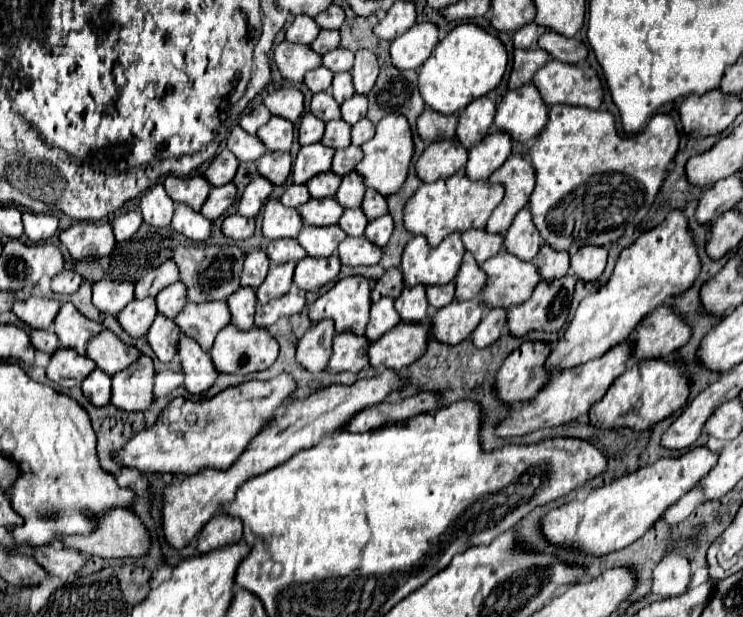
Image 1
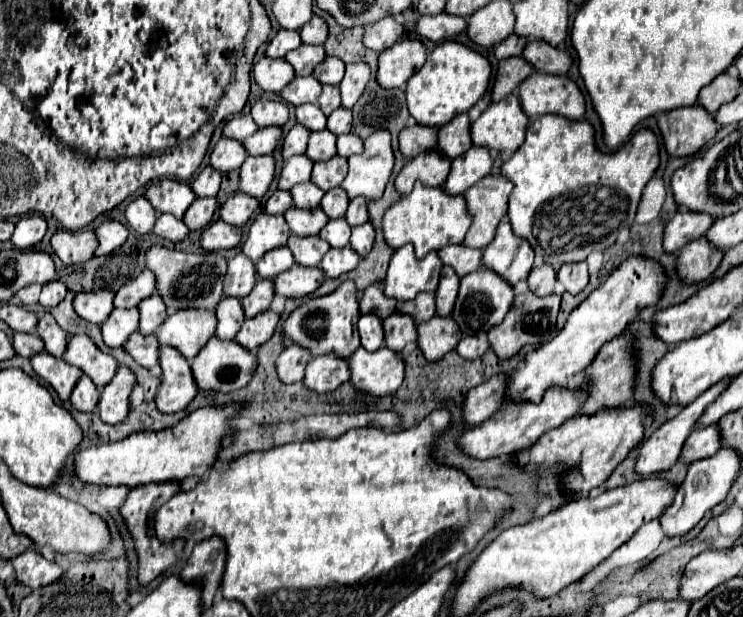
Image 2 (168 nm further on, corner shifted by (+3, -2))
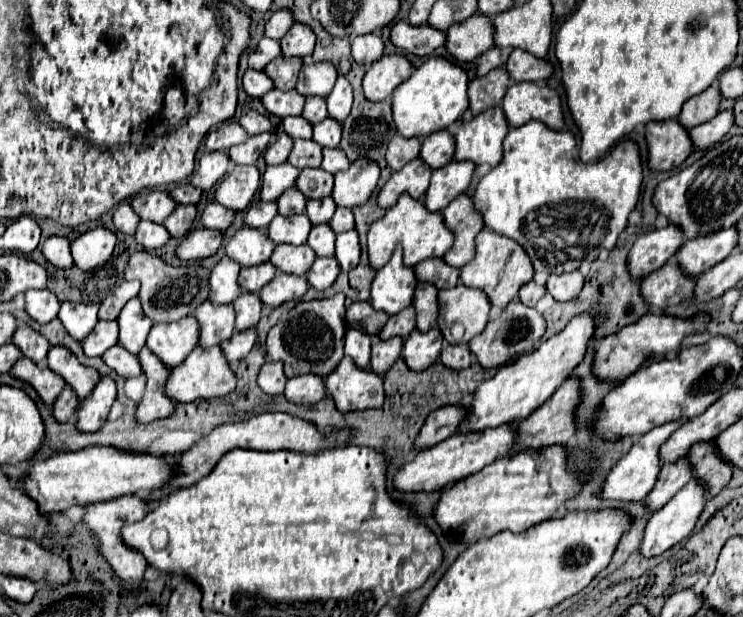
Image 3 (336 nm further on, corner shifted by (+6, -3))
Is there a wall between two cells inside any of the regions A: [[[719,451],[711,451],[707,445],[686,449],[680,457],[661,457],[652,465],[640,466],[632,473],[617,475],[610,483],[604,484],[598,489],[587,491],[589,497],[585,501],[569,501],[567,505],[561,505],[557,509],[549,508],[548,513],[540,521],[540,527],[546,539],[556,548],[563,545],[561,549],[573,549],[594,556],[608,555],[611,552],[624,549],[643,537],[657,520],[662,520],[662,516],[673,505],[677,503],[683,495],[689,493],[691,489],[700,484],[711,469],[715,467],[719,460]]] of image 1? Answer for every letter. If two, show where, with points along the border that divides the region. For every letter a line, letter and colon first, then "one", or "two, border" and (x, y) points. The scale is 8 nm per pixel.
A: one

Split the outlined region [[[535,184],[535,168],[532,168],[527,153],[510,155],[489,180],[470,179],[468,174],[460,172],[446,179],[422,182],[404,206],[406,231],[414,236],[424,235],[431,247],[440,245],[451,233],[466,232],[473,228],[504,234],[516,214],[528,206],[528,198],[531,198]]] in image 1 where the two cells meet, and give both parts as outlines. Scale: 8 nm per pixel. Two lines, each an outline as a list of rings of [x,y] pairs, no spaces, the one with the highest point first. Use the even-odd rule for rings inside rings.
[[[527,153],[512,154],[492,173],[489,181],[492,184],[504,185],[504,196],[494,209],[484,229],[491,233],[504,234],[521,209],[528,206],[532,190],[536,184],[535,168],[532,168],[530,156]]]
[[[464,172],[438,181],[422,182],[404,206],[404,225],[407,232],[413,233],[414,236],[424,235],[428,245],[437,247],[447,236],[451,236],[451,233],[485,228],[489,216],[501,203],[503,196],[503,184],[470,179]]]

